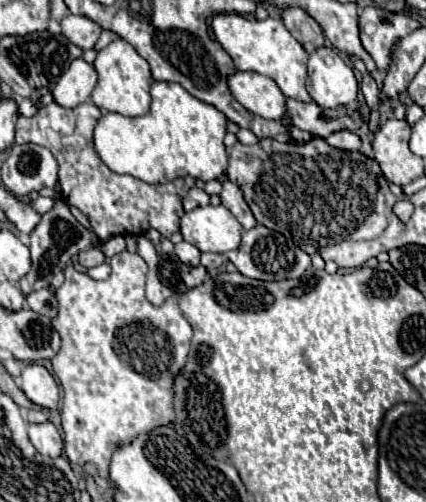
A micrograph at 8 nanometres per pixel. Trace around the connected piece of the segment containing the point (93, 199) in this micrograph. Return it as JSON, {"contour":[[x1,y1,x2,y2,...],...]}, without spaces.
{"contour":[[52,102,40,108,40,112,32,118,18,118,16,144,34,142,50,148,60,166,58,178,64,202,68,206,76,206,90,220,88,230,98,236,96,240,100,244,118,234,146,234,150,228,156,228,164,238,170,238,180,228,180,218,184,216,182,198,192,186,196,186,196,178,184,176,166,184,152,186,132,176,114,174,98,158,92,144,92,130,100,116,102,112,92,102,84,102,70,110]]}

